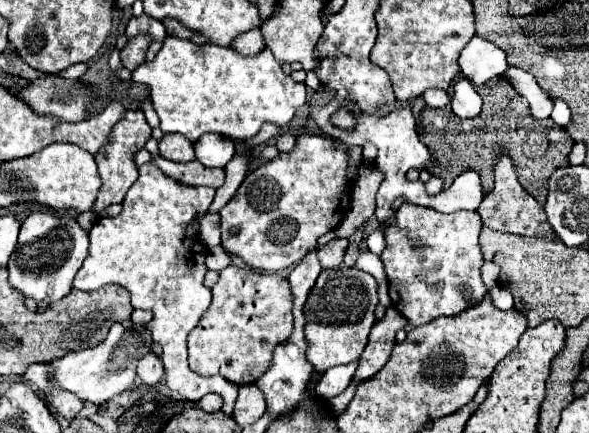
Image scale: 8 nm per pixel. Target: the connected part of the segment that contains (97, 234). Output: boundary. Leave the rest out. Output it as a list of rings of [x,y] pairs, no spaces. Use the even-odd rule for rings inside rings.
[[[151,162],[141,165],[137,181],[125,195],[123,211],[117,217],[97,219],[97,223],[89,231],[89,255],[83,261],[83,267],[79,269],[79,273],[75,275],[73,287],[79,291],[95,291],[109,283],[117,283],[125,287],[131,293],[133,307],[153,311],[153,319],[145,327],[151,331],[153,341],[157,341],[163,347],[161,359],[165,365],[167,387],[185,401],[199,401],[207,393],[217,393],[223,397],[223,411],[231,415],[233,403],[237,399],[237,385],[227,383],[223,377],[207,379],[207,377],[195,375],[187,365],[187,335],[207,311],[211,303],[211,291],[204,285],[205,271],[207,271],[205,259],[208,251],[197,238],[185,238],[183,229],[187,223],[191,223],[197,217],[197,213],[205,213],[209,209],[213,195],[215,195],[213,187],[201,187],[201,185],[191,187],[165,175]]]

